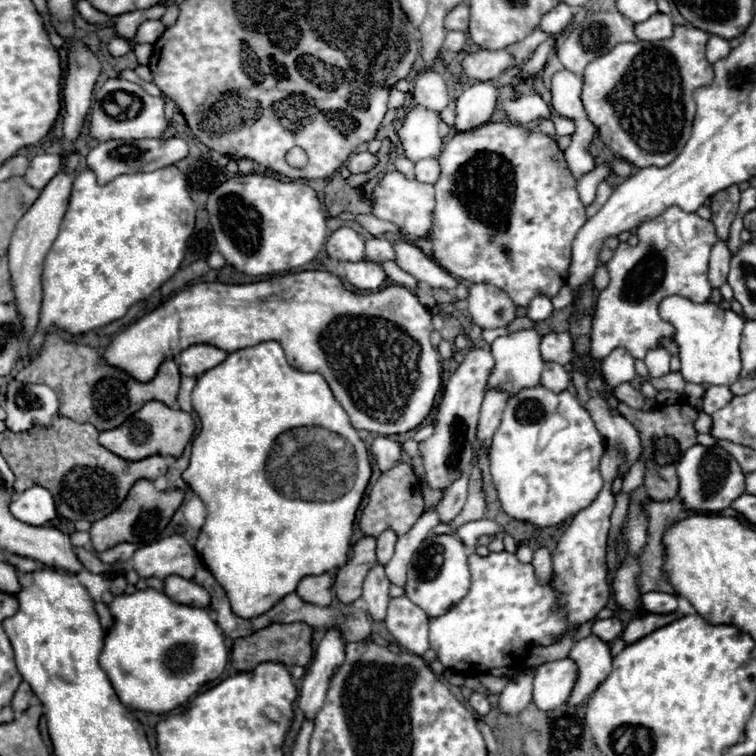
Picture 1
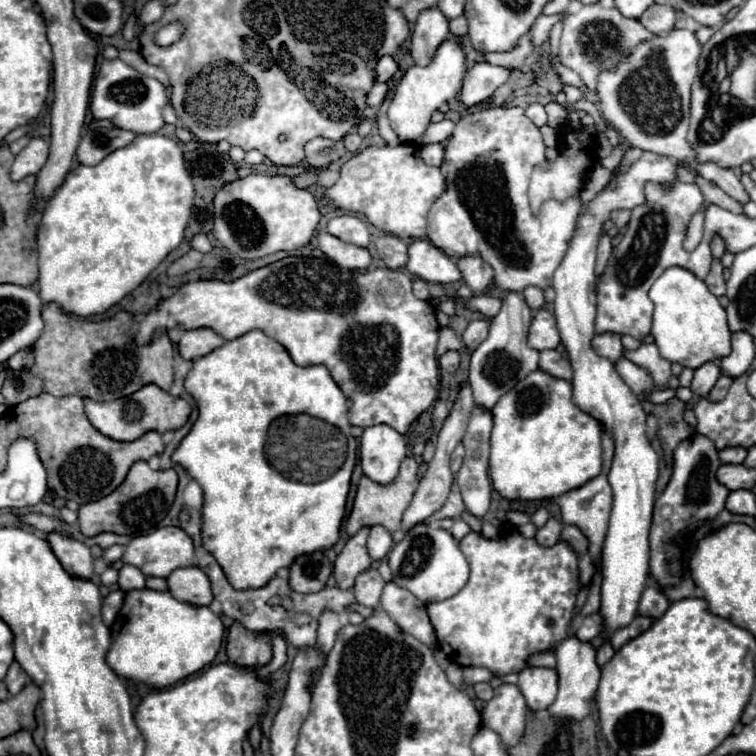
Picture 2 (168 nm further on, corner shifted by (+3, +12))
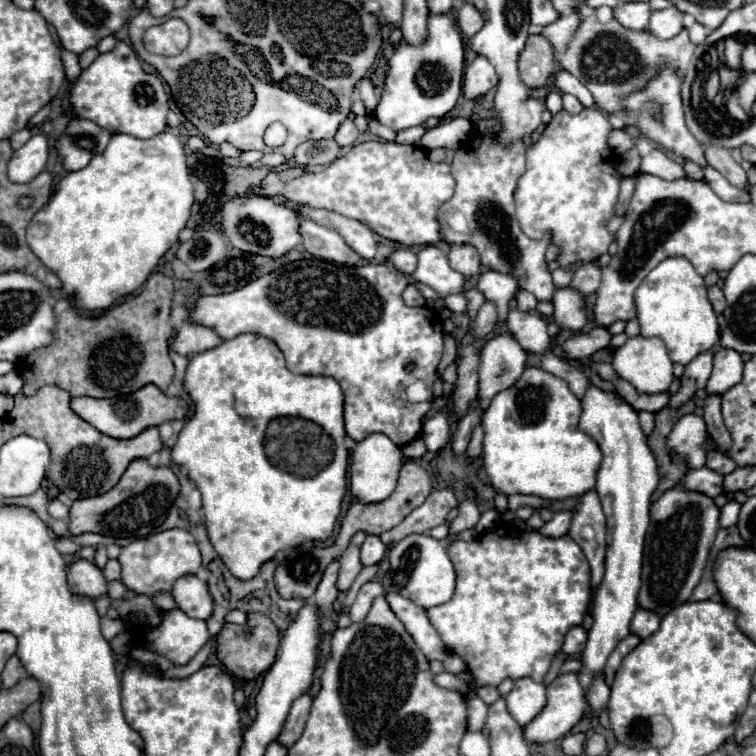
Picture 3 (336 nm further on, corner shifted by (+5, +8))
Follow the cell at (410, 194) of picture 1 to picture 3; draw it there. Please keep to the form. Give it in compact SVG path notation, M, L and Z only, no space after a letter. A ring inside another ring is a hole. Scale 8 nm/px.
M362 142L352 146L348 154L342 158L336 158L330 166L326 166L322 172L304 172L302 176L284 182L280 180L278 172L272 168L268 176L252 190L258 196L286 196L290 202L308 204L312 208L326 208L332 212L338 212L348 218L356 218L364 224L368 224L376 234L394 240L404 246L428 246L442 240L440 236L440 224L438 224L438 208L452 198L454 192L454 178L450 172L450 164L446 162L430 162L426 150L418 146L402 146L394 142Z

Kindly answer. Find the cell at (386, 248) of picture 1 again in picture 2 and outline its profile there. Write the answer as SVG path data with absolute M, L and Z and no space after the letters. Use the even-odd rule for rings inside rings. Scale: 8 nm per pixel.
M392 234L378 236L378 238L374 238L374 246L376 246L376 252L382 258L382 262L392 270L402 268L408 260L408 256L406 256L408 242L398 236L392 236Z

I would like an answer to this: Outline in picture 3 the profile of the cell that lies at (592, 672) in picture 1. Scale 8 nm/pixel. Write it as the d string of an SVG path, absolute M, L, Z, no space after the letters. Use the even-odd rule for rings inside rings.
M576 674L558 676L548 686L548 702L542 712L524 726L524 738L534 744L554 742L564 738L582 718L588 708L582 686Z

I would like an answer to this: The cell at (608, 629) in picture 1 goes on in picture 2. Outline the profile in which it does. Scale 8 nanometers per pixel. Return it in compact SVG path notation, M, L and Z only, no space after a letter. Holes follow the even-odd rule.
M596 612L596 614L590 614L590 616L586 616L584 620L582 620L582 624L578 626L578 630L576 630L576 636L580 638L580 640L592 640L592 638L596 638L600 632L604 630L604 618L602 618L602 614L600 612Z

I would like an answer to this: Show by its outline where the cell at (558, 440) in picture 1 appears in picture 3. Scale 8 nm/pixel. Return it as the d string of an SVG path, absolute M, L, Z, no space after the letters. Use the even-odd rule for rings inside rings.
M528 366L516 380L516 384L494 396L490 408L482 416L482 460L492 486L506 496L532 494L548 500L574 498L592 490L596 484L596 472L602 462L602 452L598 444L578 428L580 412L580 400L570 392L568 384L562 378L556 378L542 368Z

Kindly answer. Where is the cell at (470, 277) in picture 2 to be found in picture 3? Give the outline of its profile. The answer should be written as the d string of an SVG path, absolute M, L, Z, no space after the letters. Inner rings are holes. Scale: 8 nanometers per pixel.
M452 244L448 258L450 266L462 272L464 276L476 276L480 272L480 256L472 244L462 244L462 246Z

